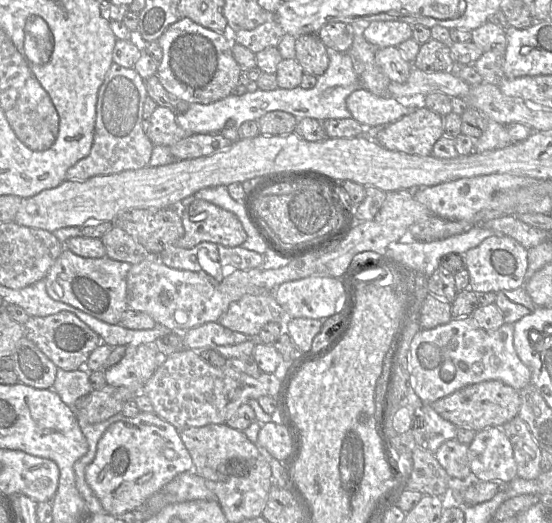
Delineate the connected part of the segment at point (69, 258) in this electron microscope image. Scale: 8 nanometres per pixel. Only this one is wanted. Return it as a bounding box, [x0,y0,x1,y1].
[45,249,133,324]

